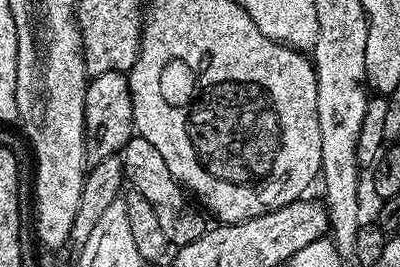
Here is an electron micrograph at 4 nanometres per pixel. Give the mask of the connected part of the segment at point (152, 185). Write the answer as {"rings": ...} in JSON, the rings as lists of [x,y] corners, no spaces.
{"rings":[[[137,136],[127,137],[125,142],[126,147],[120,150],[125,181],[130,190],[140,192],[140,196],[144,196],[144,200],[148,200],[148,204],[152,204],[152,208],[156,212],[156,221],[160,224],[167,243],[171,247],[177,248],[184,244],[192,244],[192,240],[200,240],[200,236],[208,228],[207,215],[191,201],[187,191],[183,190],[172,176],[172,172],[168,172],[168,164],[164,164],[160,152],[156,152],[156,148],[152,148],[152,144],[148,144],[148,140]]]}

